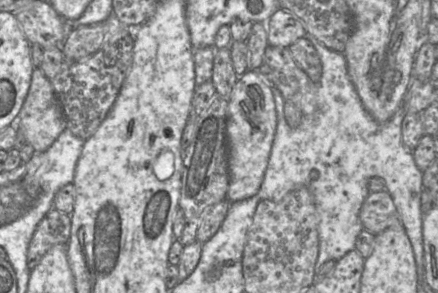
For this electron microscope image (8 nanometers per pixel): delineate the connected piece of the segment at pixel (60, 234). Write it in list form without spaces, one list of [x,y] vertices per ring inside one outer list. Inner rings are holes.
[[[52,208],[37,225],[27,250],[30,270],[54,245],[67,245],[71,235],[71,215]]]

